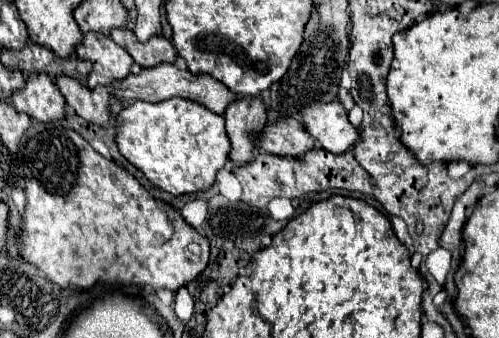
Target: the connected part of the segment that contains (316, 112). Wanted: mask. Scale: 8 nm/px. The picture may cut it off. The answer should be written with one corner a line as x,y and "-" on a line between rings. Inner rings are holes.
317,102
301,110
301,124
321,148
341,154
359,142
359,132
349,124
341,102

